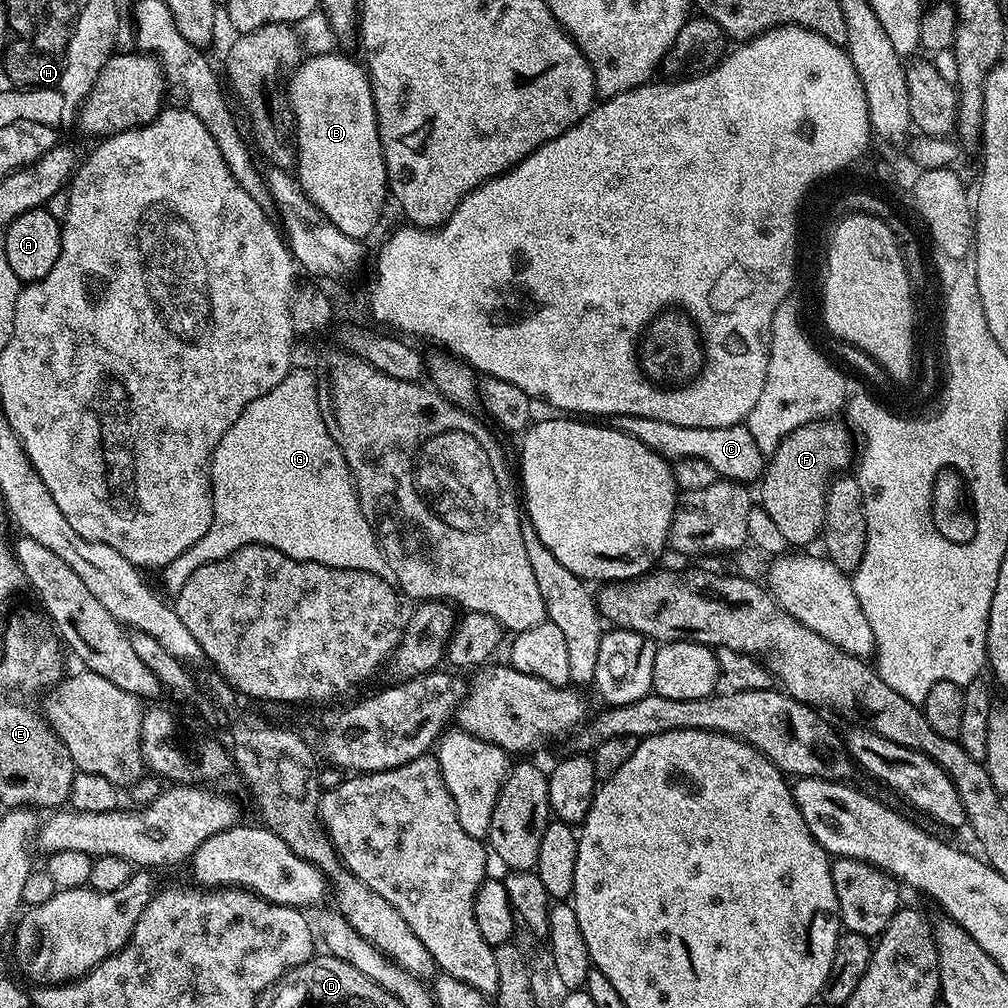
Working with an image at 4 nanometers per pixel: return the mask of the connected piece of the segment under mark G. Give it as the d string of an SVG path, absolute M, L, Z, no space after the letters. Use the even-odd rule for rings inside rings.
M293 367L286 378L274 386L274 390L262 394L262 398L254 398L254 402L238 414L238 422L222 434L222 442L218 442L212 455L212 501L214 514L210 530L206 530L206 534L186 550L186 554L178 554L174 562L162 569L165 593L180 592L194 570L218 562L251 544L273 548L295 560L318 562L338 570L369 572L387 584L396 584L394 570L390 570L390 562L386 562L380 543L376 541L376 529L362 514L356 483L352 481L346 458L342 450L338 450L338 442L330 438L330 430L326 430L318 406L316 372L313 369Z

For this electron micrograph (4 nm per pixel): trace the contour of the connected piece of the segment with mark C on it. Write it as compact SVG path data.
M613 416L610 424L619 432L630 434L630 438L638 438L638 442L642 442L642 446L650 446L650 450L654 450L654 454L663 456L669 462L701 460L708 463L709 466L714 466L717 477L735 480L737 484L745 486L751 485L751 480L759 481L764 475L766 454L762 450L758 450L747 423L695 428L694 426L674 426L674 422L662 422L658 418Z

